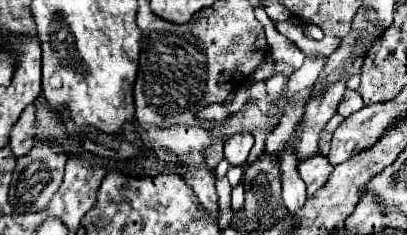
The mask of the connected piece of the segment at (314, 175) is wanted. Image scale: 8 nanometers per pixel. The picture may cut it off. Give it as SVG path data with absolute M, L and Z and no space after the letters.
M315 155L313 159L307 159L305 163L299 163L299 175L307 185L307 197L313 197L331 175L333 165L327 163L323 155Z

